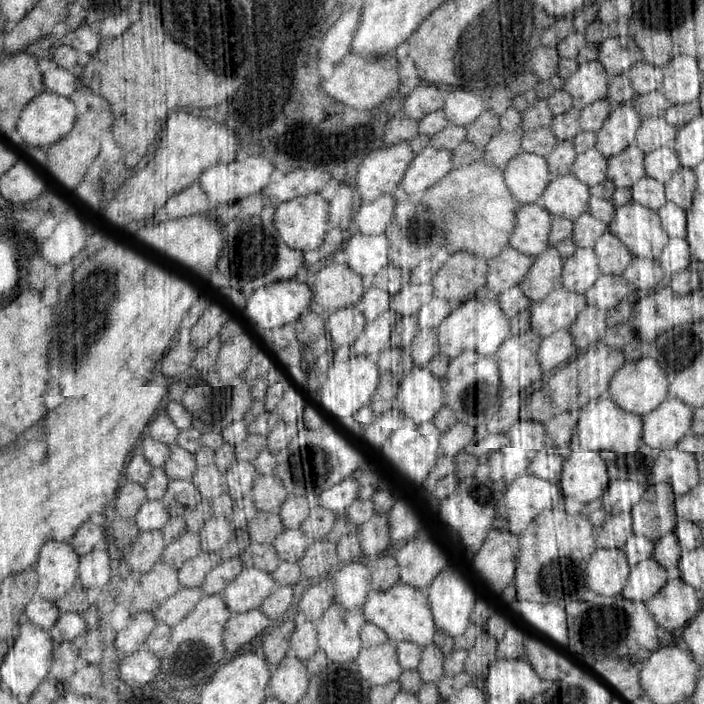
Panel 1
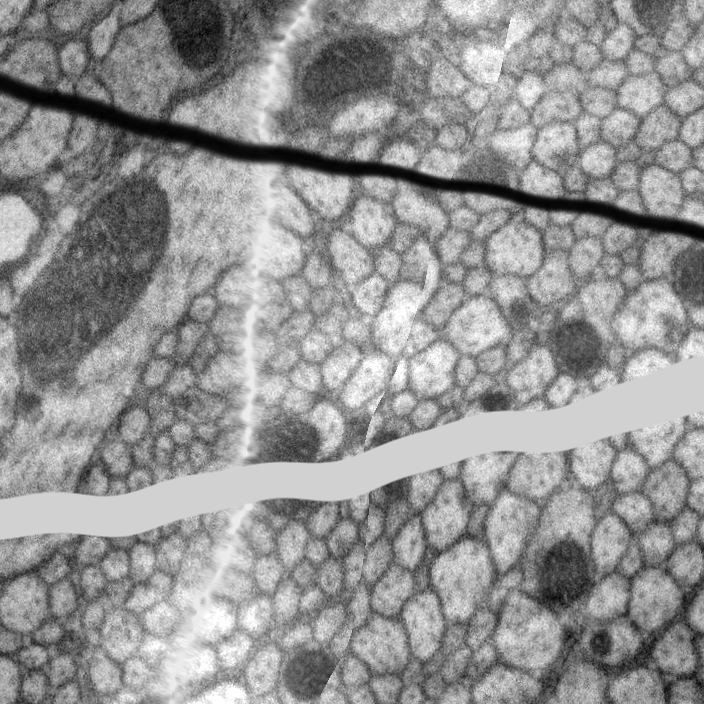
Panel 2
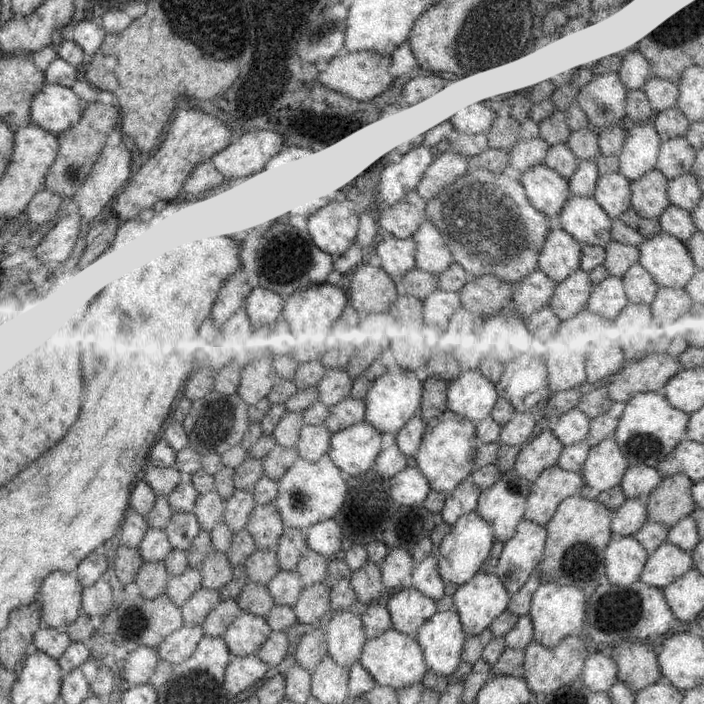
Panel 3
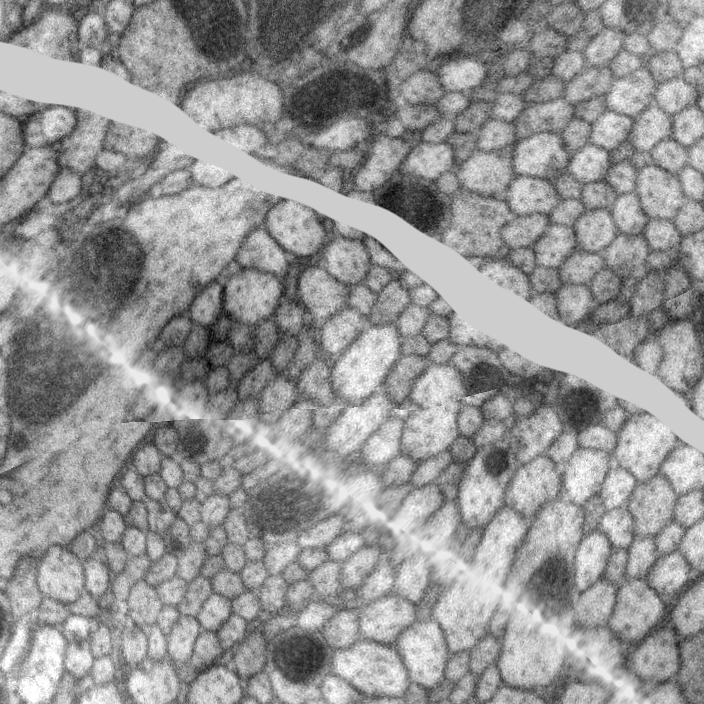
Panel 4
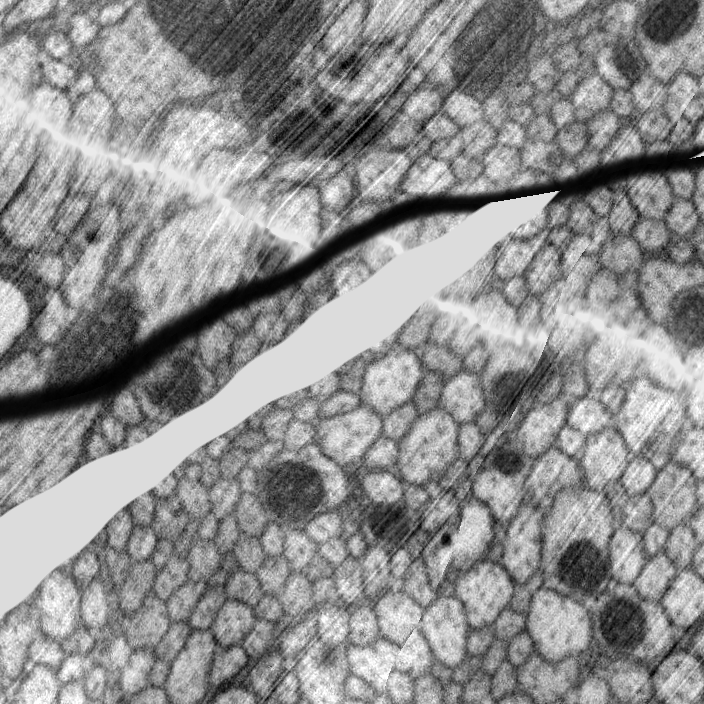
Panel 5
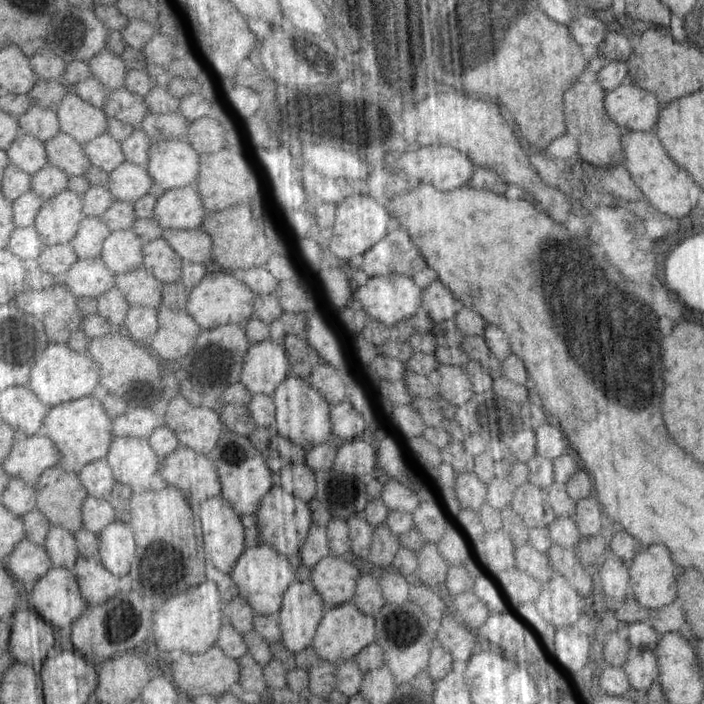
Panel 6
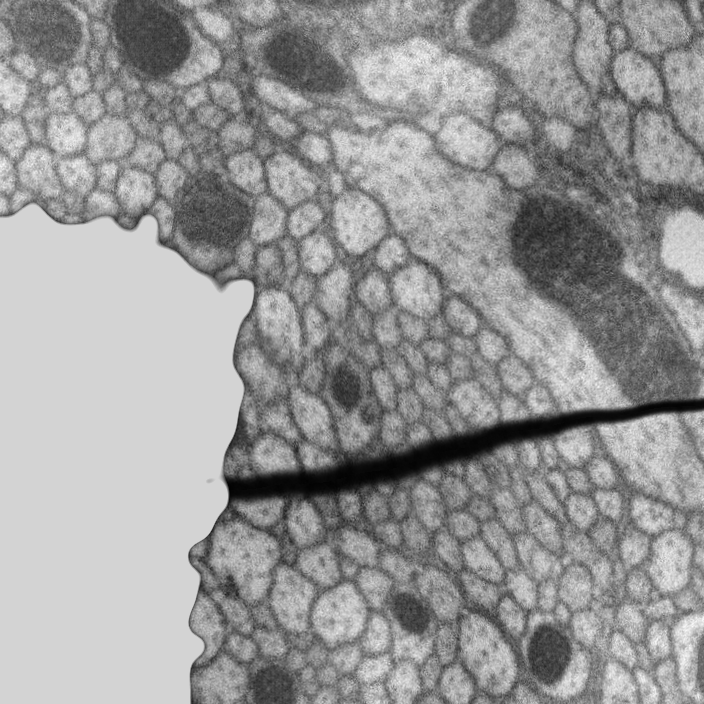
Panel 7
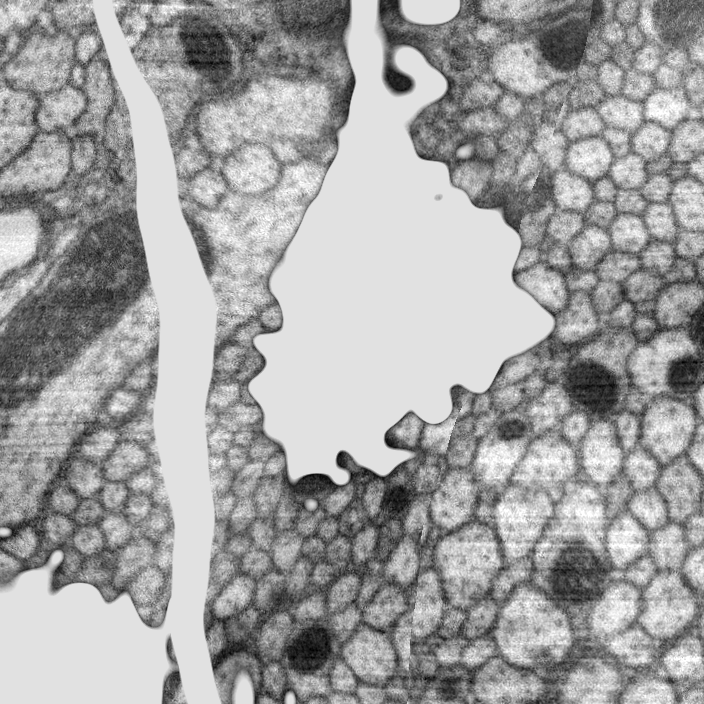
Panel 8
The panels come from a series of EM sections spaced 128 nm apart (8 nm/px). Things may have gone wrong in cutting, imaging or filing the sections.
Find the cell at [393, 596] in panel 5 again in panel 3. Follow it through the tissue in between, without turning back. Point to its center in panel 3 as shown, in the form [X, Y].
[409, 610]

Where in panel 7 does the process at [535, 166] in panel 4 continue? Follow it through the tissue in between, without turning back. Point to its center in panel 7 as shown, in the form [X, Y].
[137, 191]

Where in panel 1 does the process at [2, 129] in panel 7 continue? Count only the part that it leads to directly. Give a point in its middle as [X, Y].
[653, 134]

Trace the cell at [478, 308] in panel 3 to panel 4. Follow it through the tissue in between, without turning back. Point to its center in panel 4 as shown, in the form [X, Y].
[476, 219]

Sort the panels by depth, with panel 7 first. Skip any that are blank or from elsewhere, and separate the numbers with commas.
7, 8, 2, 4, 6, 5, 1, 3

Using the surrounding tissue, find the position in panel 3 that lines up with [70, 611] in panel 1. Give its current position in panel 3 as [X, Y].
[77, 638]

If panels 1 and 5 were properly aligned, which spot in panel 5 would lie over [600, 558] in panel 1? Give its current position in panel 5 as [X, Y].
[624, 542]

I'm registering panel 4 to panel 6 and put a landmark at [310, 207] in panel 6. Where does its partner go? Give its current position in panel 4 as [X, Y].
[350, 186]

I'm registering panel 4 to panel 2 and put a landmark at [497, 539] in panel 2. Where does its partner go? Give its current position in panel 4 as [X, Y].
[487, 561]

